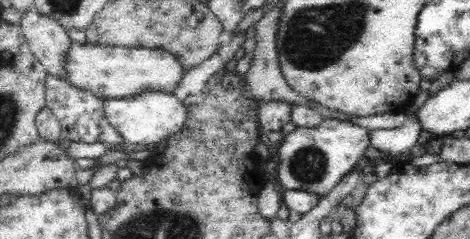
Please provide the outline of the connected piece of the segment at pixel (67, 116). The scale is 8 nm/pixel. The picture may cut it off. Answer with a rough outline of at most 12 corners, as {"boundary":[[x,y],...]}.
{"boundary":[[48,75],[46,107],[68,143],[126,143],[104,101]]}

